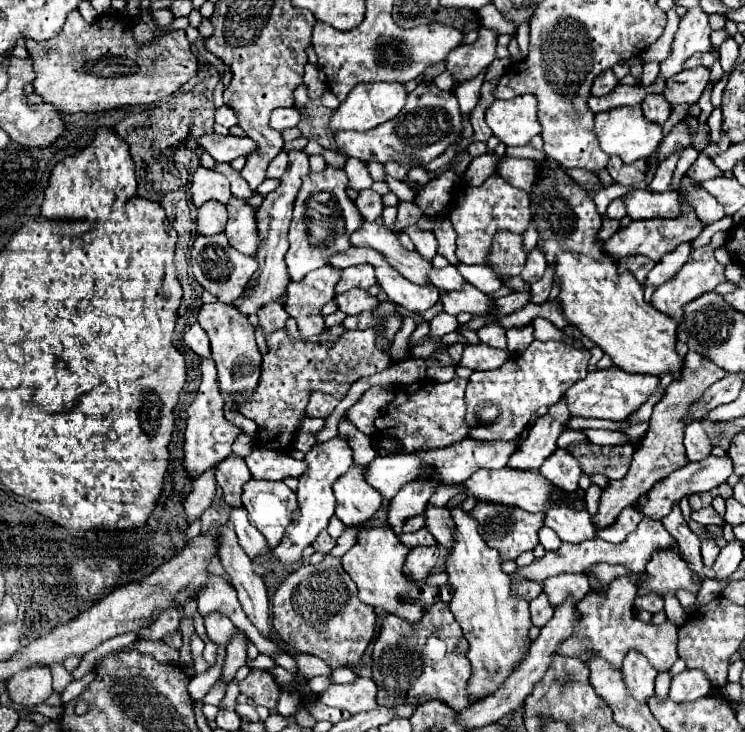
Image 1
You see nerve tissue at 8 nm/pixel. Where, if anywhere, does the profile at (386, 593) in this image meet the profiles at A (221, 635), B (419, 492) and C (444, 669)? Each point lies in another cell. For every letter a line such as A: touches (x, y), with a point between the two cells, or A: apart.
A: apart
B: touches (392, 530)
C: touches (419, 618)

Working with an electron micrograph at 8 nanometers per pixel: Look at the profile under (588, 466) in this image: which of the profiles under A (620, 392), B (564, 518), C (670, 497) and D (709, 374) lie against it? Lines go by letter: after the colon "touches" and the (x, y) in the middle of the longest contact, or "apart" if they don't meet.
A: apart
B: apart
C: apart
D: touches (627, 470)

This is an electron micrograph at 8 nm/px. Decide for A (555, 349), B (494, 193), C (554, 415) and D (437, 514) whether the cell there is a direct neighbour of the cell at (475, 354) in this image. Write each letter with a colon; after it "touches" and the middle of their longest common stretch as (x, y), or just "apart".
A: touches (495, 368)
B: apart
C: apart
D: apart

